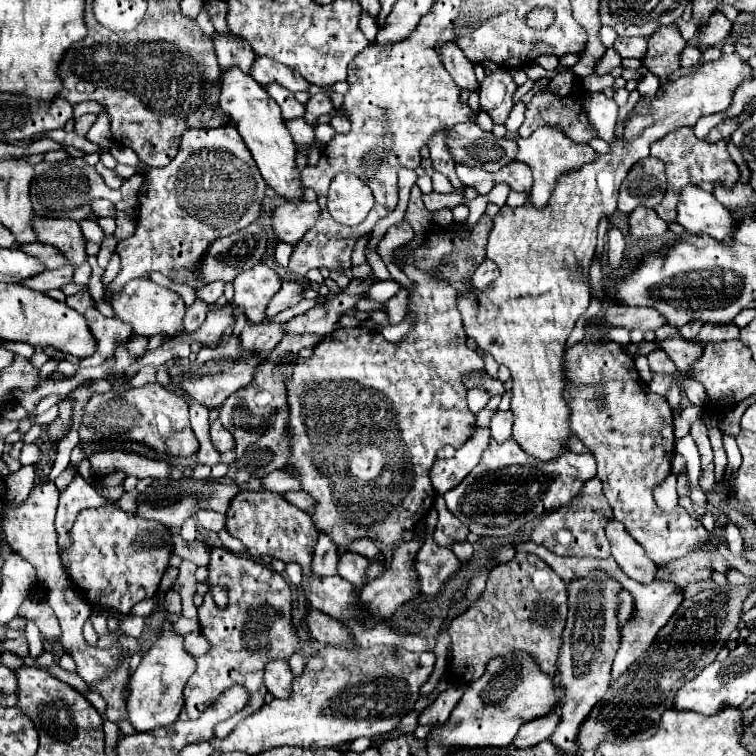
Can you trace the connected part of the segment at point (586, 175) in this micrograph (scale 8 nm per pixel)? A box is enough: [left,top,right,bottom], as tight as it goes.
[457,53,753,459]

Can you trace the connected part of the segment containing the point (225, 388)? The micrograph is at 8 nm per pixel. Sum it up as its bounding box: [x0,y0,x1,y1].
[169,335,263,409]

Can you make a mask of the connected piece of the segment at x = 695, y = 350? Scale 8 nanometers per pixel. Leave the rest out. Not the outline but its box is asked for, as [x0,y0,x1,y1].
[657,335,703,371]

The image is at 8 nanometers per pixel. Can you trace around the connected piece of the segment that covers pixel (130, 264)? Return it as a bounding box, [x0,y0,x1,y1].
[109,125,265,291]

